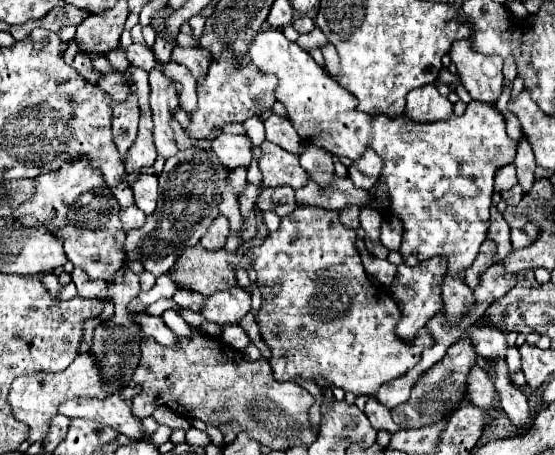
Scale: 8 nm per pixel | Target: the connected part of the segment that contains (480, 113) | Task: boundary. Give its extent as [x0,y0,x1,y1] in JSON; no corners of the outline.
[247,30,517,318]

